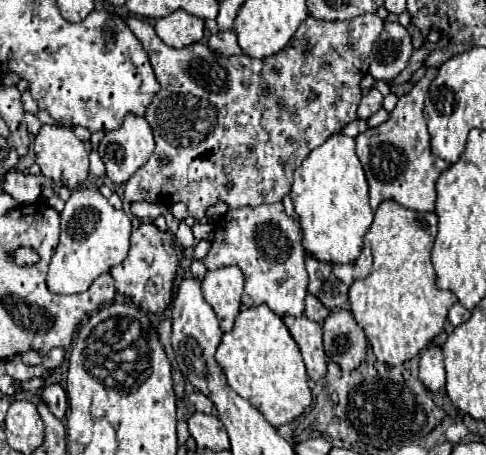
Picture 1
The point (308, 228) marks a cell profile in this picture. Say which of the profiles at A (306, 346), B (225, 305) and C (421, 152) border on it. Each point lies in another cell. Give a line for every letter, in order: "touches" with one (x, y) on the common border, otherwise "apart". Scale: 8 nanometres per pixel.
A: apart
B: apart
C: touches (364, 174)

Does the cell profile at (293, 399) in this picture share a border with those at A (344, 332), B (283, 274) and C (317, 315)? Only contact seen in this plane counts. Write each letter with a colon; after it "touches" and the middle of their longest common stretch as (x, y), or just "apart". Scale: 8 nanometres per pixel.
A: apart
B: touches (269, 307)
C: apart

